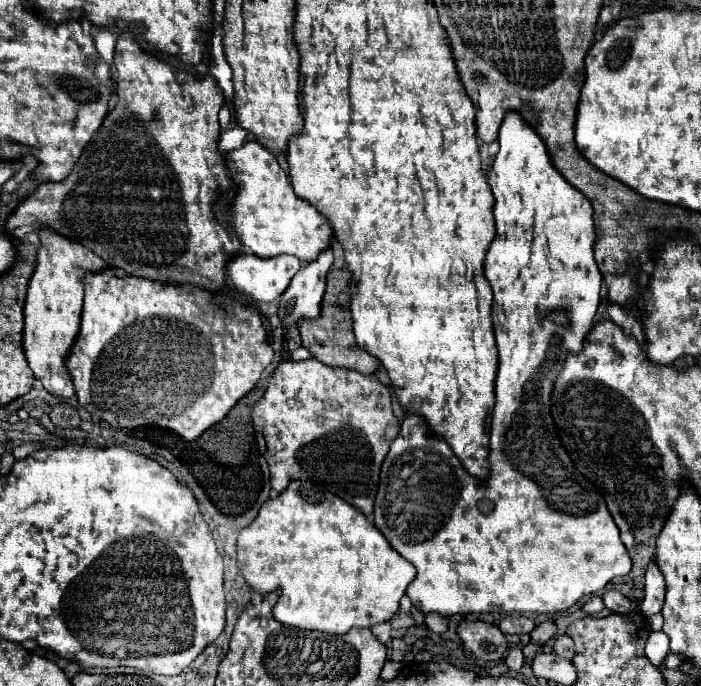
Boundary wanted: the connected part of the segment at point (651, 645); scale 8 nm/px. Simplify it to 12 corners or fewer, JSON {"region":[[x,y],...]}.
{"region":[[651,632],[645,655],[655,665],[663,665],[669,653],[669,639],[663,632]]}

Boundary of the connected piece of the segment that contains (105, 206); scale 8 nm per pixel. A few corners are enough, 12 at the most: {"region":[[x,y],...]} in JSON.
{"region":[[117,41],[117,103],[7,217],[221,291],[223,91]]}

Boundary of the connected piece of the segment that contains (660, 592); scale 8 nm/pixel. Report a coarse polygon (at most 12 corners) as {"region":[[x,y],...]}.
{"region":[[655,563],[645,573],[645,615],[659,613],[665,601],[665,581]]}

